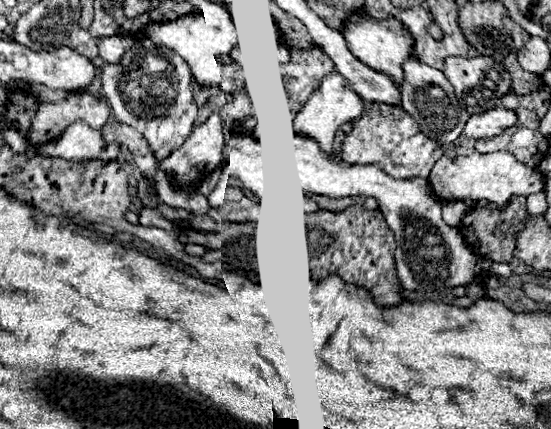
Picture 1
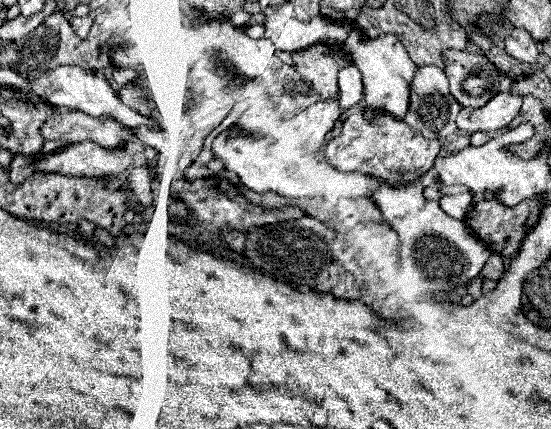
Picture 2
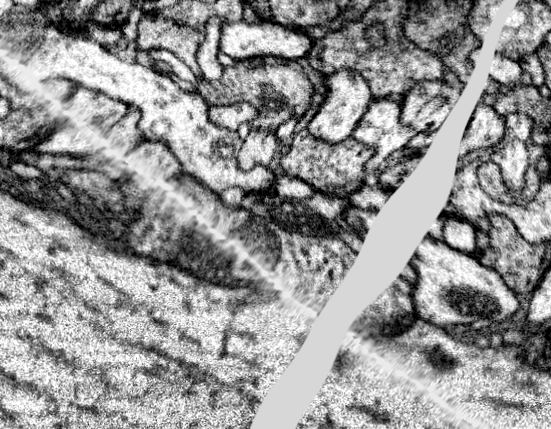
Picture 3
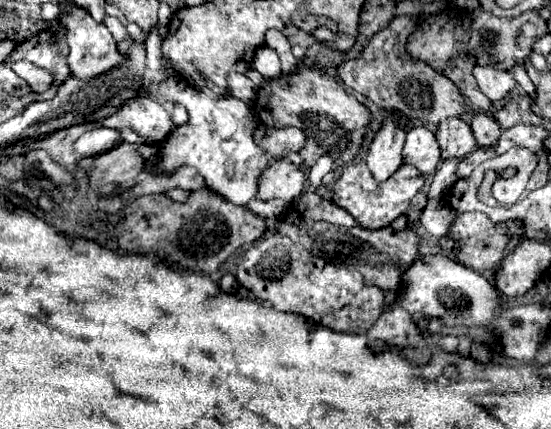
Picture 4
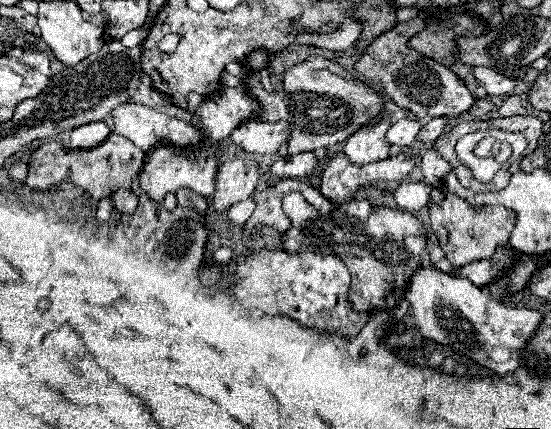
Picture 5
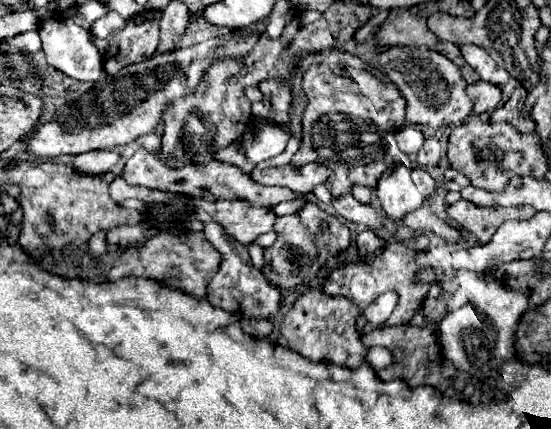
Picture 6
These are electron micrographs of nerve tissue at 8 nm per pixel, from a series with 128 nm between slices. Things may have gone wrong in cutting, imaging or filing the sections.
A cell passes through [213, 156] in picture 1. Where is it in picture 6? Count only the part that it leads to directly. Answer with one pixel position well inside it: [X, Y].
[303, 180]

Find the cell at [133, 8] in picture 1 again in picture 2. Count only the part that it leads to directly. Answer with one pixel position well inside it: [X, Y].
[41, 51]

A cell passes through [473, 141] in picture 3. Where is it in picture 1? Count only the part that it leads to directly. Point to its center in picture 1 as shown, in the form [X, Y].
[493, 124]

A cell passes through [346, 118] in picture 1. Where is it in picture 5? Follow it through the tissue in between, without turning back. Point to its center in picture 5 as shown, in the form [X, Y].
[232, 182]

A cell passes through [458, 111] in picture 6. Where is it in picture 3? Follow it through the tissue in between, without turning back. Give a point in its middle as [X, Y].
[396, 68]

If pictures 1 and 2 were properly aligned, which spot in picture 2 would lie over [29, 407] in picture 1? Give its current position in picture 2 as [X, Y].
[64, 382]

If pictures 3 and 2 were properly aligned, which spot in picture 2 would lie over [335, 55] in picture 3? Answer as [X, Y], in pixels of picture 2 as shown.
[377, 38]

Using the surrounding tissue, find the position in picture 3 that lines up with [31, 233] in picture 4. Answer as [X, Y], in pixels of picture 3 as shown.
[22, 227]

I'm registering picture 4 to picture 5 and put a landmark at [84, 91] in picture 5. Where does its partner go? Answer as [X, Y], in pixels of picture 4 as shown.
[93, 95]

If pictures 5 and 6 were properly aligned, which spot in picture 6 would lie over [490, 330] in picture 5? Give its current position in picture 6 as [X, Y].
[497, 310]

